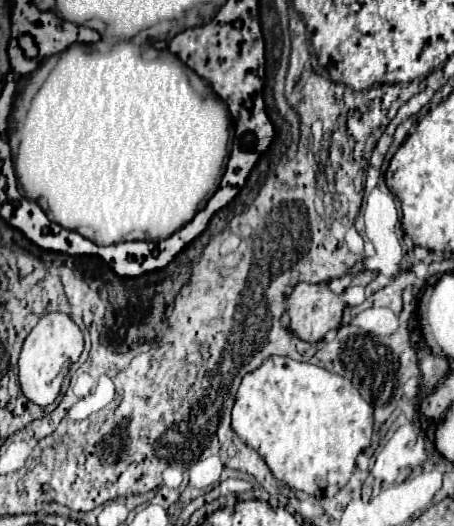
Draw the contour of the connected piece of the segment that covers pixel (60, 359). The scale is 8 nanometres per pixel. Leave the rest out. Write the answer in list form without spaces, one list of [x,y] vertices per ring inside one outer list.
[[[63,312],[43,314],[37,326],[25,338],[23,350],[19,356],[19,386],[23,394],[39,406],[51,404],[61,390],[61,382],[69,366],[79,360],[81,350],[83,350],[83,332],[69,318],[69,314],[63,314]]]

